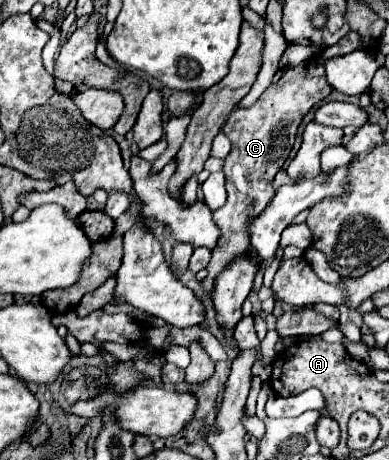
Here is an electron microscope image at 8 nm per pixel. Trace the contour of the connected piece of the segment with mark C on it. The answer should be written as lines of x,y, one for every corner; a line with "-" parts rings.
307,60
295,68
281,68
271,85
255,102
255,106
247,110
235,108
225,122
223,132
231,140
231,152
225,158
223,166
227,178
227,202
213,212
213,222
221,230
221,242
217,242
217,250
213,250
213,258
207,264
209,274
201,282
209,298
213,290
213,278
221,274
221,270
225,270
225,266
229,266
233,258
241,258
241,254
249,252
249,222
257,218
273,200
275,190
271,186
271,180
285,164
293,148
299,122
309,112
309,108
321,102
329,92
331,86
325,80
325,70
321,62

